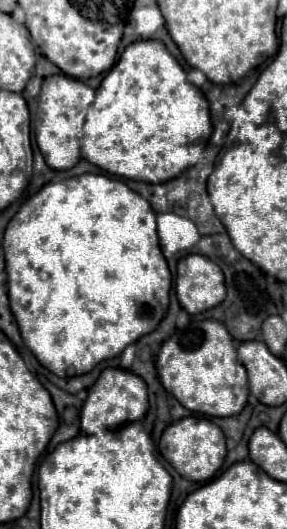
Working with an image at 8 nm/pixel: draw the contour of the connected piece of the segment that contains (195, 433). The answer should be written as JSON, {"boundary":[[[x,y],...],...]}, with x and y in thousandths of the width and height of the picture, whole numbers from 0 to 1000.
{"boundary":[[[676,786],[599,798],[571,813],[551,847],[557,847],[557,858],[606,881],[606,888],[669,911],[739,907],[739,900],[767,888],[787,866],[787,828],[774,813],[746,798],[718,790],[676,790]]]}

